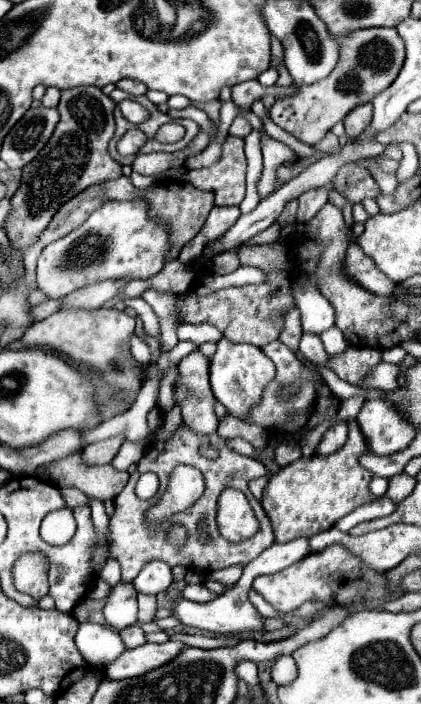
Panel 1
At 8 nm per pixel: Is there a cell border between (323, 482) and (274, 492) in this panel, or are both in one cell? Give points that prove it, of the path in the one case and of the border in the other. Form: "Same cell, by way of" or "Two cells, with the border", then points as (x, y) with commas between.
Same cell, by way of (299, 504)

